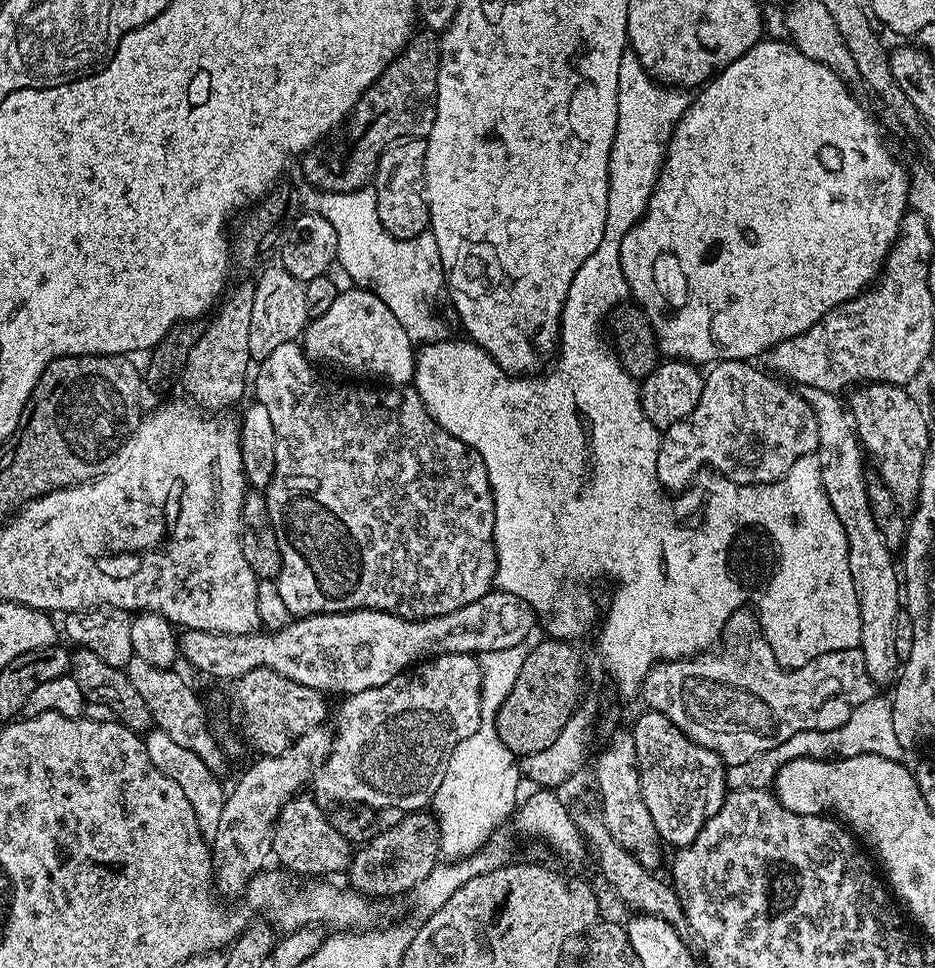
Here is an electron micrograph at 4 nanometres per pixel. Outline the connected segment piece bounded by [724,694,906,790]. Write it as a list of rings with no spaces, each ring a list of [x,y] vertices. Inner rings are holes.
[[[877,694],[866,702],[855,705],[852,712],[837,728],[821,726],[814,730],[806,730],[802,734],[793,734],[786,738],[782,746],[774,746],[774,750],[766,750],[766,754],[750,758],[750,762],[738,762],[727,765],[724,774],[724,783],[729,789],[773,787],[778,770],[786,766],[786,762],[795,760],[845,760],[862,754],[874,754],[882,758],[903,761],[906,749],[898,742],[894,734],[892,701],[887,695]]]

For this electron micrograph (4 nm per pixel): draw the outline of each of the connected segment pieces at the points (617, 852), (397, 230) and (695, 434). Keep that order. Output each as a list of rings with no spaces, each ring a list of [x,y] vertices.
[[[603,826],[584,828],[582,834],[585,843],[590,844],[603,878],[626,905],[634,908],[632,910],[637,913],[660,917],[675,928],[685,923],[684,908],[681,906],[680,898],[666,880],[665,882],[660,880],[656,874],[641,866],[624,847],[614,842],[613,836]]]
[[[420,138],[397,140],[384,149],[376,167],[376,213],[384,231],[396,240],[409,240],[429,231],[428,199],[424,196],[425,141]]]
[[[721,360],[711,365],[704,376],[704,389],[702,398],[698,398],[698,406],[694,406],[692,413],[684,420],[663,429],[656,463],[656,481],[665,493],[685,491],[693,483],[692,475],[703,464],[709,464],[713,473],[736,484],[775,484],[788,473],[794,462],[798,462],[798,458],[811,456],[819,449],[816,415],[804,401],[803,395],[783,379],[759,367],[756,369],[754,365],[743,360]]]

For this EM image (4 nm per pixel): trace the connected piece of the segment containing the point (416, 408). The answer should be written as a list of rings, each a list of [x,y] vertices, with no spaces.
[[[290,343],[278,346],[274,354],[259,361],[256,372],[255,399],[270,414],[270,426],[274,426],[274,466],[272,480],[266,486],[266,499],[270,522],[278,538],[278,550],[282,554],[280,573],[274,577],[278,594],[286,610],[296,618],[319,616],[321,612],[389,612],[403,620],[429,620],[432,616],[450,614],[470,602],[478,602],[487,592],[493,591],[496,578],[496,547],[492,541],[494,530],[494,502],[492,487],[486,474],[486,466],[475,450],[451,436],[438,426],[426,410],[415,387],[396,387],[393,392],[356,392],[356,388],[332,388],[332,384],[320,384],[312,376],[312,368],[304,364],[304,356],[296,352]]]

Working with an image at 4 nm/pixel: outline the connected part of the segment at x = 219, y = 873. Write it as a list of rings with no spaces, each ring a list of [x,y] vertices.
[[[319,726],[306,730],[288,750],[273,756],[261,755],[240,776],[240,781],[224,797],[222,806],[222,819],[218,821],[218,834],[210,838],[210,851],[212,853],[212,867],[214,869],[214,888],[217,893],[224,896],[243,897],[248,884],[256,877],[256,873],[265,867],[264,864],[272,856],[272,831],[280,813],[280,807],[291,800],[304,788],[303,784],[313,779],[317,768],[324,765],[328,751],[332,749],[331,731],[327,727]]]

